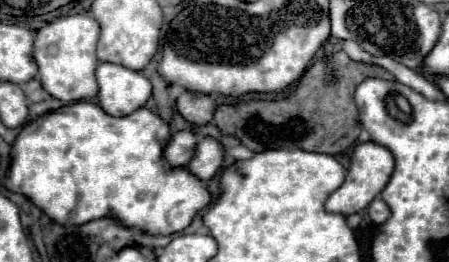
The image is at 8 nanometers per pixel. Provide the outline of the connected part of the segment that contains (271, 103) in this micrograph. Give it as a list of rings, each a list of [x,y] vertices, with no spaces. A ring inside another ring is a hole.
[[[342,50],[318,58],[298,80],[294,92],[282,100],[248,100],[236,104],[222,104],[214,114],[214,124],[224,132],[238,136],[252,152],[270,148],[302,148],[308,152],[340,154],[350,148],[362,128],[358,122],[358,108],[354,104],[356,86],[366,78],[394,80],[390,72],[378,64],[354,62]]]

